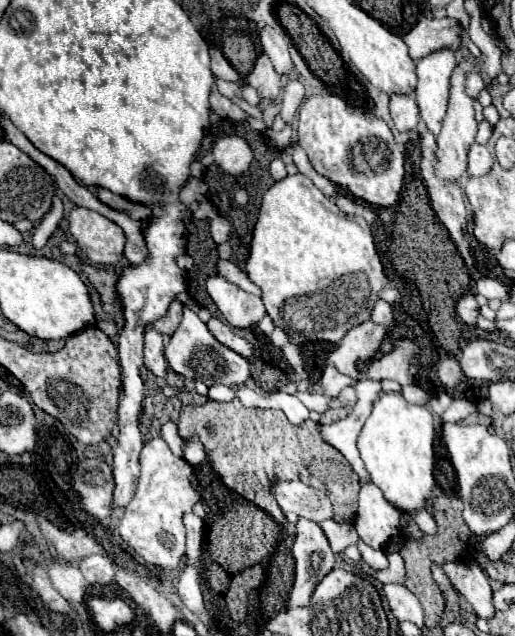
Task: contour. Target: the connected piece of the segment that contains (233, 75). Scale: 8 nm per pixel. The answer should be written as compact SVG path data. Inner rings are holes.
M214 45L210 47L210 59L212 59L212 73L214 73L216 77L226 79L226 81L236 83L236 85L242 83L240 75L232 69L232 65L226 61L226 57L222 55L222 51L220 51L218 47L214 47Z

